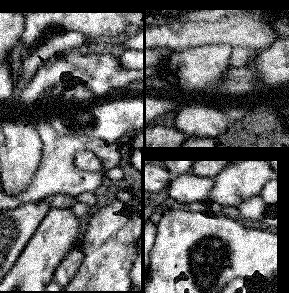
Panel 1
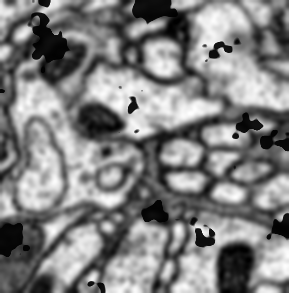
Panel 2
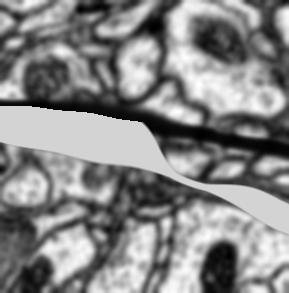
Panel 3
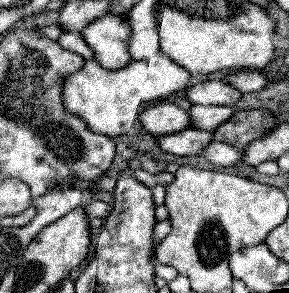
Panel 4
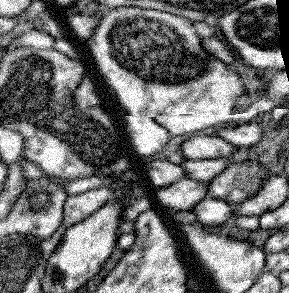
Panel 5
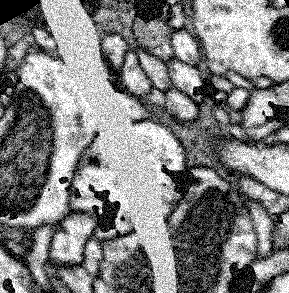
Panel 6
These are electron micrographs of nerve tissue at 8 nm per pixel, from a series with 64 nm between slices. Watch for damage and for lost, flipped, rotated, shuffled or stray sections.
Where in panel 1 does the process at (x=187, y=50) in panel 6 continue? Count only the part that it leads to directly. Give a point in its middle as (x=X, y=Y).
(x=184, y=188)

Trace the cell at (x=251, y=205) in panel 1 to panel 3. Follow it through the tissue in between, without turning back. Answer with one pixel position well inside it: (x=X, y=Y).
(x=286, y=181)

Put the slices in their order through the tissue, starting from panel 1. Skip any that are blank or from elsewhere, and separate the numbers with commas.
1, 2, 3, 4, 5, 6

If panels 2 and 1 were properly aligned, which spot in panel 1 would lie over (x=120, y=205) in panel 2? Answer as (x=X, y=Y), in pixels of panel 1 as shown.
(x=99, y=186)

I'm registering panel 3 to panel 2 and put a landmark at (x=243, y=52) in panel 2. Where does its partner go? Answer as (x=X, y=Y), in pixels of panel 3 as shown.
(x=225, y=54)

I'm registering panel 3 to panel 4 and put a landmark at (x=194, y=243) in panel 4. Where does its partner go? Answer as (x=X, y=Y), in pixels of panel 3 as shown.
(x=199, y=277)

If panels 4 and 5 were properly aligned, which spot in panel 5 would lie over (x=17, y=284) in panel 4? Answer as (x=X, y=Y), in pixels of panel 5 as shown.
(x=40, y=290)

